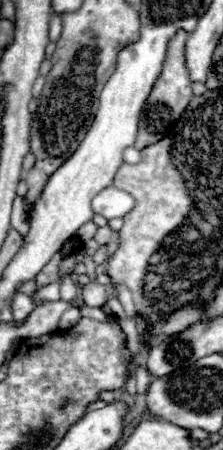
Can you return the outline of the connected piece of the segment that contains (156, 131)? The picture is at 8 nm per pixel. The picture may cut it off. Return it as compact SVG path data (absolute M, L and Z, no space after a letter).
M178 30L170 42L168 42L168 50L166 50L166 58L162 64L162 72L154 82L154 88L150 92L150 96L146 98L142 116L140 116L140 128L138 128L138 138L134 148L142 150L162 138L166 138L174 126L174 122L182 116L182 112L186 110L188 102L192 100L192 82L188 80L188 72L184 66L184 44L186 44L188 32Z

